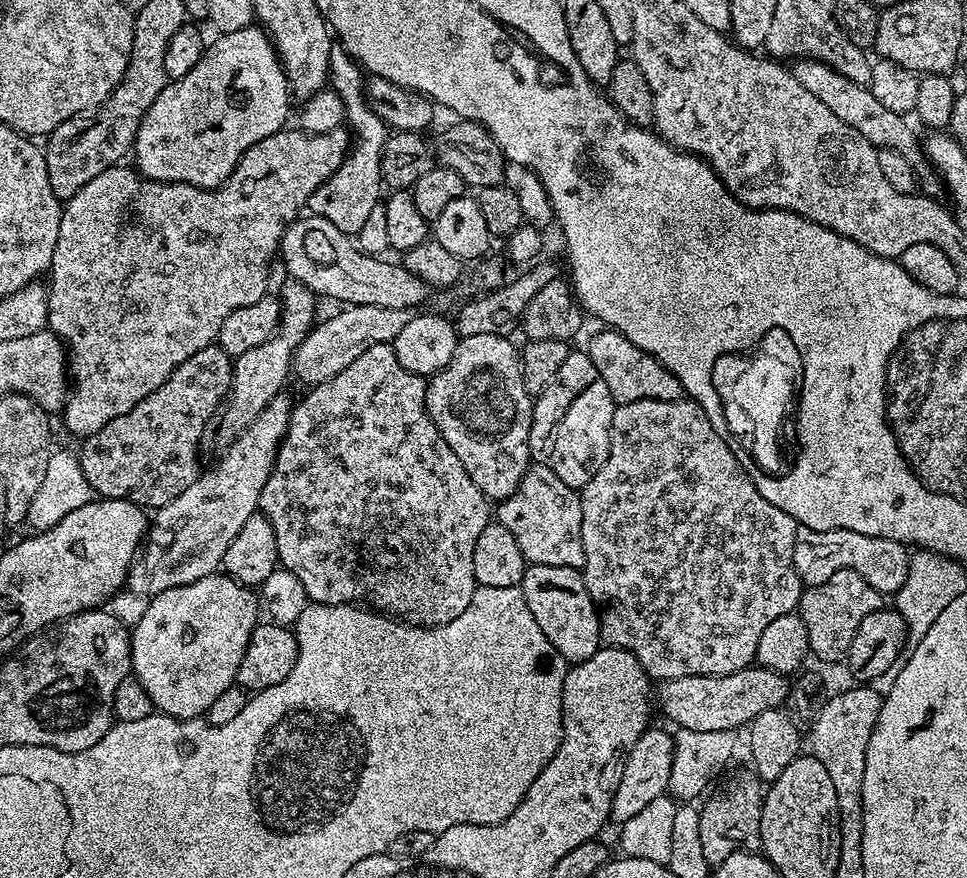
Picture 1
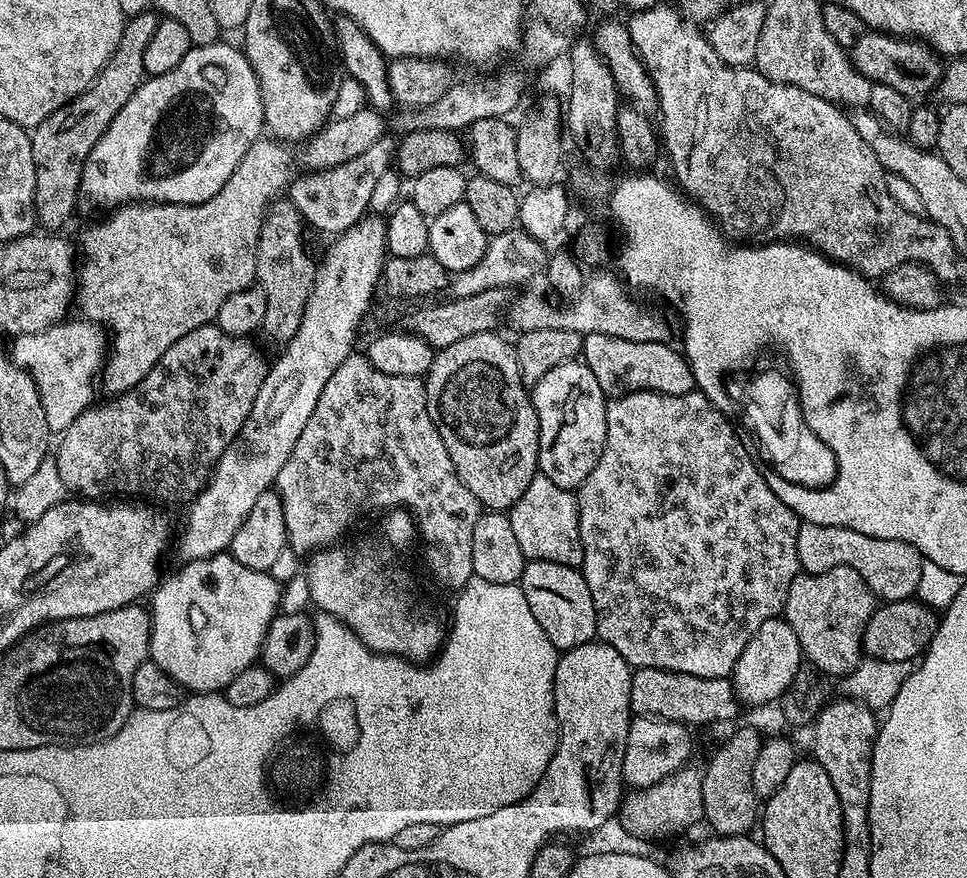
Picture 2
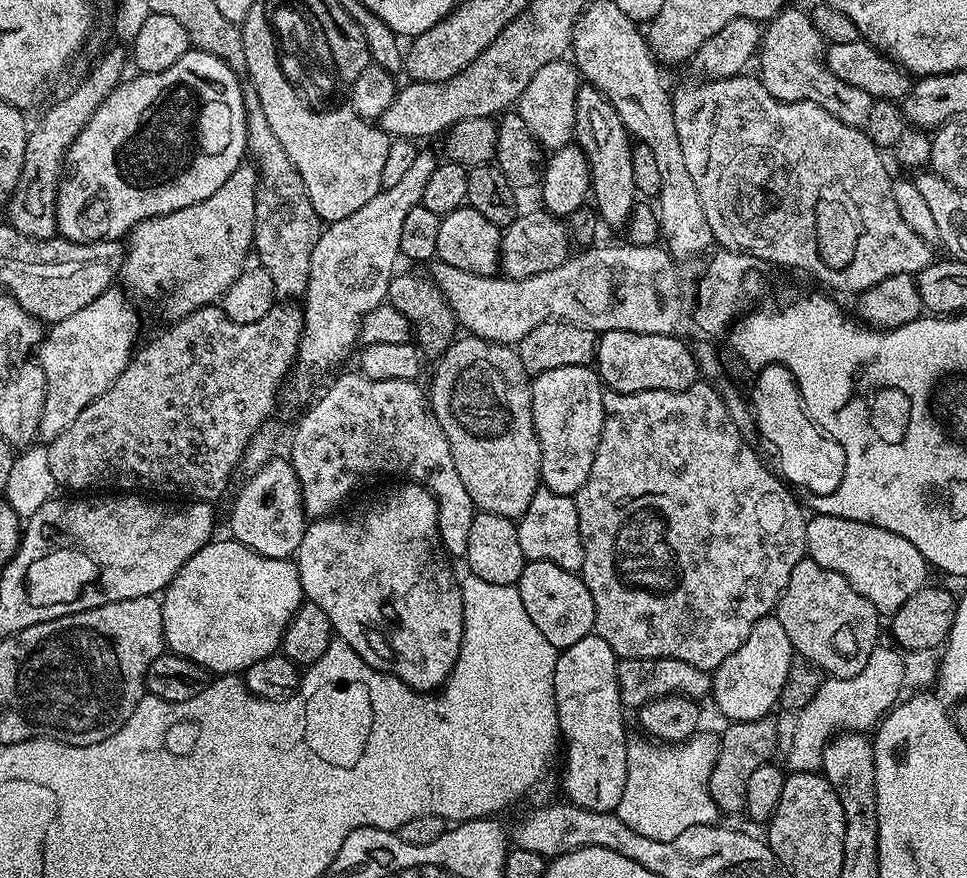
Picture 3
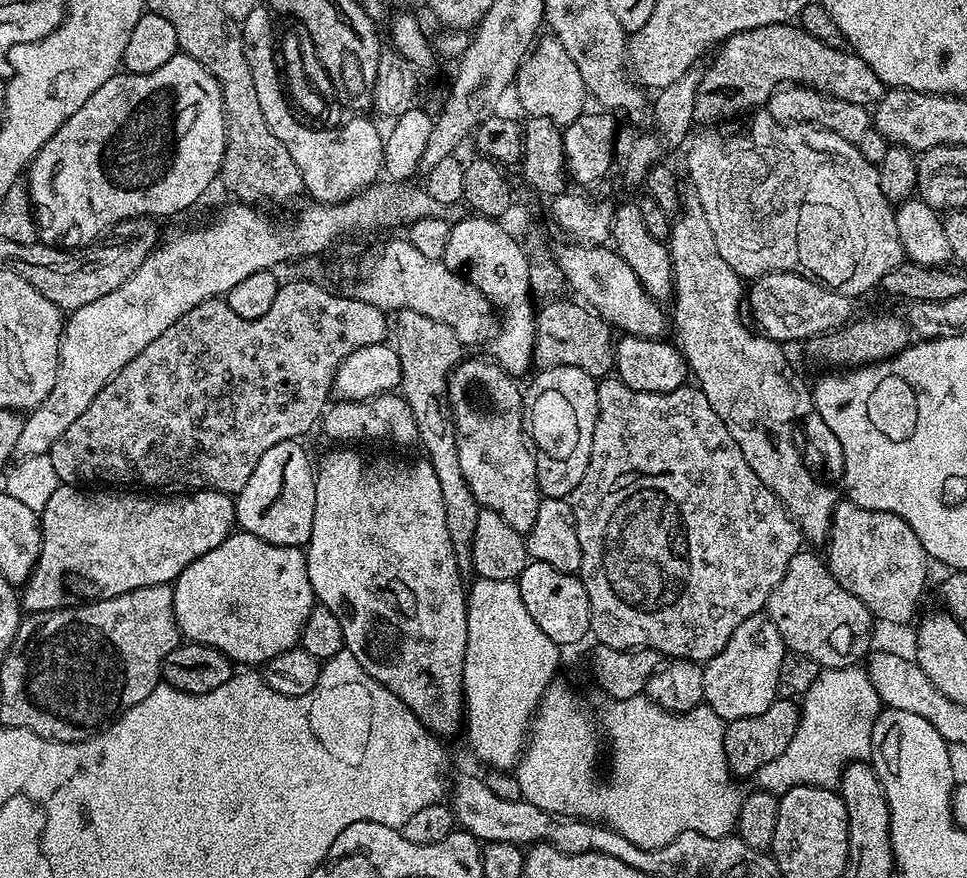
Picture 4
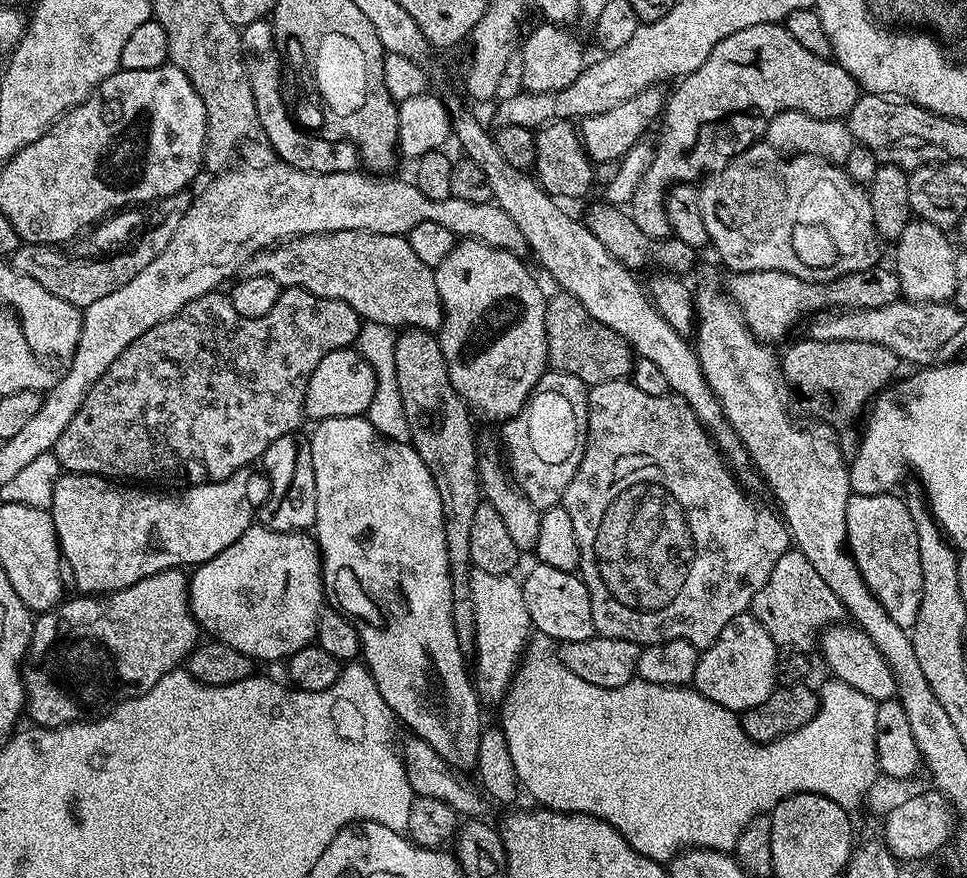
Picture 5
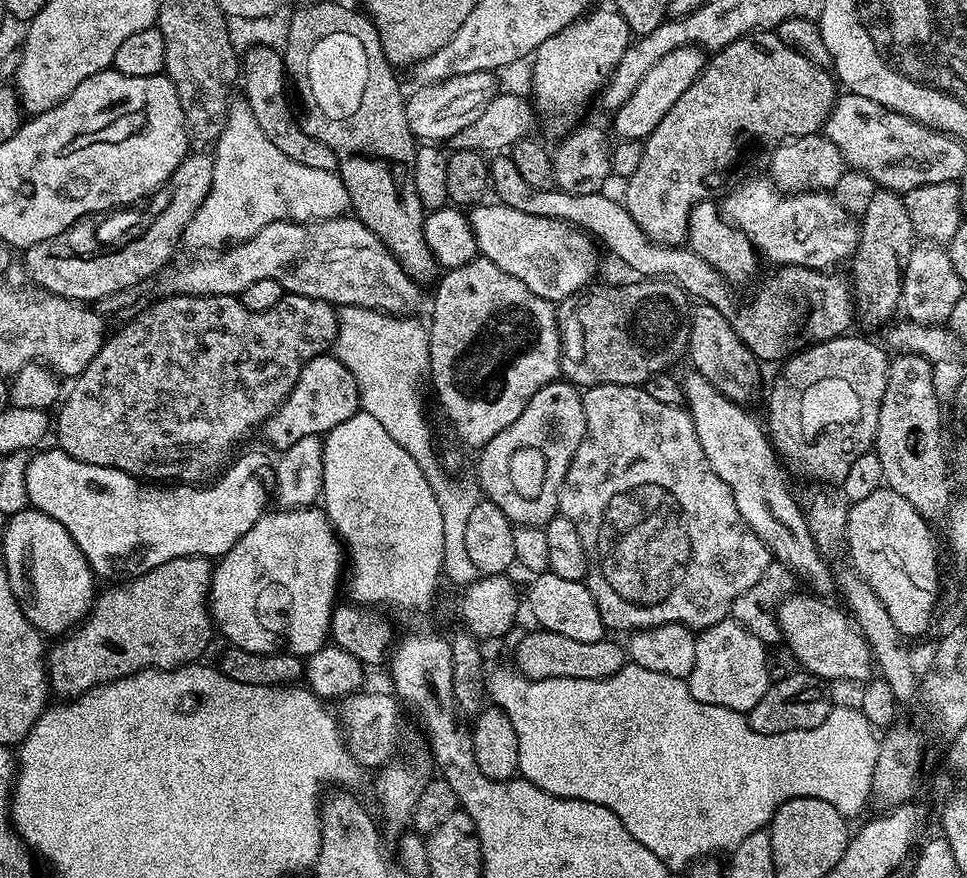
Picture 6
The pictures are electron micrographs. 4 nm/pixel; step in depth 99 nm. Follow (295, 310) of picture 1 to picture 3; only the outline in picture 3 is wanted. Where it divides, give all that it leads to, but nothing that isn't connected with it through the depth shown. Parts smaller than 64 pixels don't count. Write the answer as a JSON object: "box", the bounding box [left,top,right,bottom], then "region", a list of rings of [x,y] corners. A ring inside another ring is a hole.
{"box":[243,82,322,298],"region":[[[248,82],[243,89],[248,127],[247,155],[258,177],[252,231],[254,256],[260,259],[257,260],[259,267],[264,268],[273,279],[277,297],[300,298],[308,288],[310,254],[314,254],[314,246],[322,231],[322,221],[310,202],[294,162],[287,157],[281,143],[270,130],[254,86]]]}

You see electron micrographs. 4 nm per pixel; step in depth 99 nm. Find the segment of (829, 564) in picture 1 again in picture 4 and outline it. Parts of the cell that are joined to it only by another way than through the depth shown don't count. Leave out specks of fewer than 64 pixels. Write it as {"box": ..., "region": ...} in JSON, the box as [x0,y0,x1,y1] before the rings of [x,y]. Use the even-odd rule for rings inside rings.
{"box":[826,498,926,624],"region":[[[844,498],[837,503],[836,509],[832,511],[832,525],[828,531],[826,541],[826,549],[828,548],[828,556],[826,555],[826,563],[830,574],[834,574],[834,578],[844,589],[852,596],[857,596],[872,612],[873,617],[877,621],[885,620],[888,624],[904,624],[916,612],[916,603],[920,600],[920,595],[924,592],[924,560],[926,561],[926,553],[922,542],[918,538],[918,534],[914,534],[914,530],[902,518],[898,518],[898,514],[890,514],[882,510],[866,510],[862,506],[858,506],[853,500]]]}

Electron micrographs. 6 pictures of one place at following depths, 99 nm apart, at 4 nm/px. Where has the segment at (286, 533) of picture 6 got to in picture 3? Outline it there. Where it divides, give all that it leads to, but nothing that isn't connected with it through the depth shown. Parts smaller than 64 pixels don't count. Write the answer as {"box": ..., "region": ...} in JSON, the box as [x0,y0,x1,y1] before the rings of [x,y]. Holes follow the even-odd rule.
{"box":[160,538,306,677],"region":[[[216,538],[206,546],[202,546],[202,550],[198,550],[198,554],[194,554],[194,558],[190,558],[186,562],[186,566],[182,566],[182,570],[178,570],[178,574],[168,583],[168,587],[162,593],[160,605],[162,606],[164,643],[167,651],[202,666],[208,673],[215,674],[217,677],[243,674],[250,666],[254,666],[254,662],[262,662],[268,656],[277,655],[278,649],[284,642],[286,626],[292,621],[294,614],[300,609],[300,605],[305,603],[305,600],[306,597],[302,590],[300,575],[295,563],[291,559],[279,560],[278,558],[266,558],[262,554],[258,554],[254,550],[242,546],[237,540],[231,538],[219,540],[219,538]]]}

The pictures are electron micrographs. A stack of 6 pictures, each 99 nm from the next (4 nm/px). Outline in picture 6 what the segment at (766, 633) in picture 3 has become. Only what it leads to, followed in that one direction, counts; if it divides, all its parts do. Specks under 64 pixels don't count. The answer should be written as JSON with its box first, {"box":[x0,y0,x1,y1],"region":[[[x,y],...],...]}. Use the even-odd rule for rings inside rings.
{"box":[686,618,768,713],"region":[[[729,618],[703,629],[696,637],[694,670],[686,678],[690,694],[698,702],[747,713],[749,708],[758,706],[758,698],[768,689],[768,653],[766,645],[737,620]]]}

